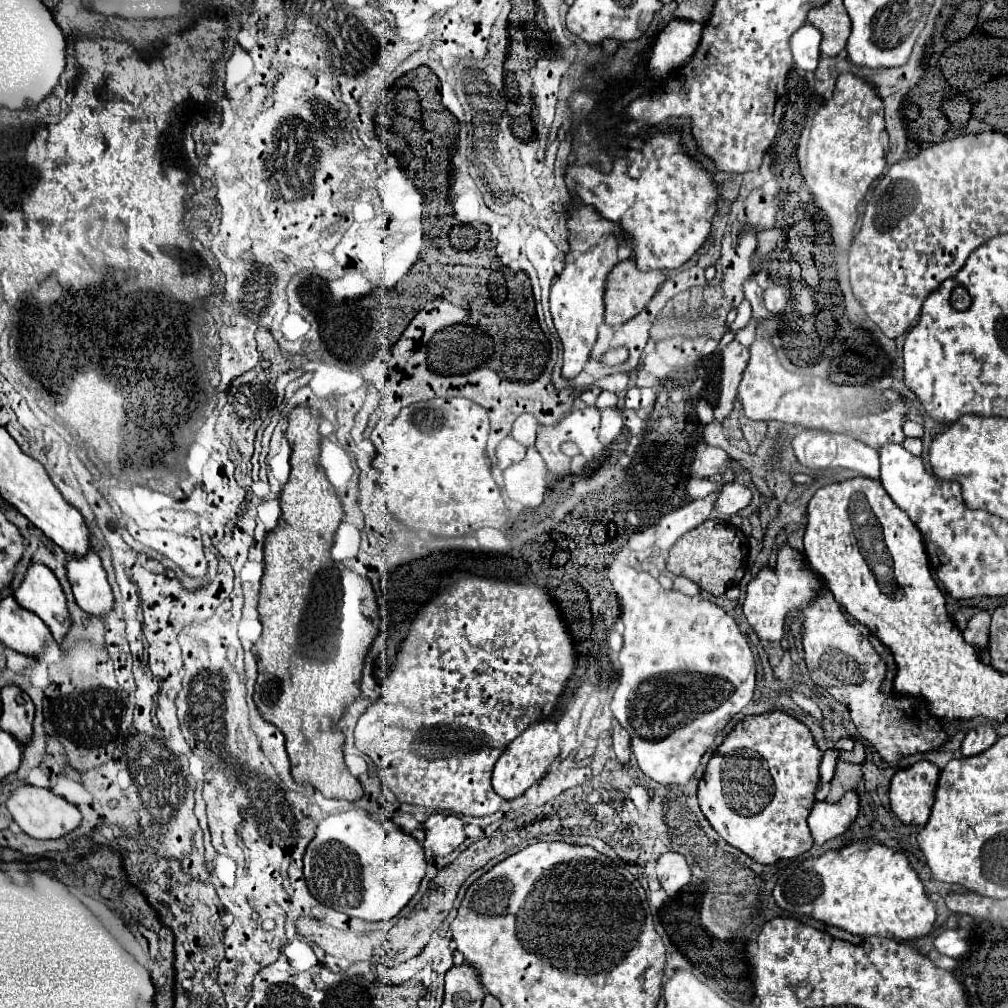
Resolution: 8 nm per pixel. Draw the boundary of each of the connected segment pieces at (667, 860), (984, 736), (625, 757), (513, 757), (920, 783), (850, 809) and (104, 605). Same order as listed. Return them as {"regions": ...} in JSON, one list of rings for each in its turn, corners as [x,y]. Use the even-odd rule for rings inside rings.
{"regions":[[[[665,852],[657,860],[657,876],[661,888],[667,892],[667,896],[675,896],[683,886],[691,880],[691,870],[687,860],[677,852]]],[[[979,726],[979,728],[971,730],[965,736],[965,740],[961,744],[961,754],[963,756],[977,756],[983,750],[987,750],[995,740],[997,740],[995,728],[991,728],[991,726]]],[[[619,724],[613,726],[613,752],[621,764],[629,764],[629,736]]],[[[541,720],[541,722],[531,724],[519,738],[515,738],[509,744],[509,748],[505,748],[505,752],[497,760],[495,770],[493,770],[493,788],[495,788],[495,792],[501,798],[511,800],[511,798],[521,796],[535,782],[539,782],[543,778],[543,774],[547,772],[547,768],[559,756],[559,750],[561,750],[559,742],[561,742],[561,738],[559,738],[559,732],[557,732],[555,722]]],[[[927,760],[901,768],[891,778],[889,800],[893,814],[903,824],[925,826],[935,802],[935,788],[941,770]]],[[[847,792],[839,802],[815,802],[807,824],[815,844],[825,844],[845,834],[859,814],[859,798],[855,792]]],[[[91,550],[85,556],[67,554],[67,580],[71,582],[75,602],[89,614],[101,616],[111,610],[113,594],[101,558]]]]}

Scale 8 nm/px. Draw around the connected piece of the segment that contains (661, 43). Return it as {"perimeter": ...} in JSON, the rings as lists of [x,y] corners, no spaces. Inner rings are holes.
{"perimeter":[[[673,20],[665,26],[659,34],[659,40],[653,50],[651,58],[651,76],[661,78],[669,70],[681,66],[687,58],[693,56],[699,38],[701,38],[703,24],[689,22],[689,20]]]}

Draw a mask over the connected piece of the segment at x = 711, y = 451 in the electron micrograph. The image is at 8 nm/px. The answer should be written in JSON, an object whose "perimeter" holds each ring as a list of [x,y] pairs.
{"perimeter":[[[707,444],[697,446],[695,462],[693,462],[693,476],[697,478],[711,478],[721,474],[725,466],[729,466],[731,456],[723,448],[713,448]]]}

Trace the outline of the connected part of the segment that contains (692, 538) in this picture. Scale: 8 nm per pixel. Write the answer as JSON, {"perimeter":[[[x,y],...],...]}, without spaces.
{"perimeter":[[[715,518],[705,520],[701,526],[689,530],[675,542],[667,560],[667,570],[673,572],[675,576],[685,576],[693,580],[701,590],[709,592],[711,596],[721,596],[725,594],[727,588],[735,586],[741,580],[745,560],[747,560],[745,534],[733,524]]]}

